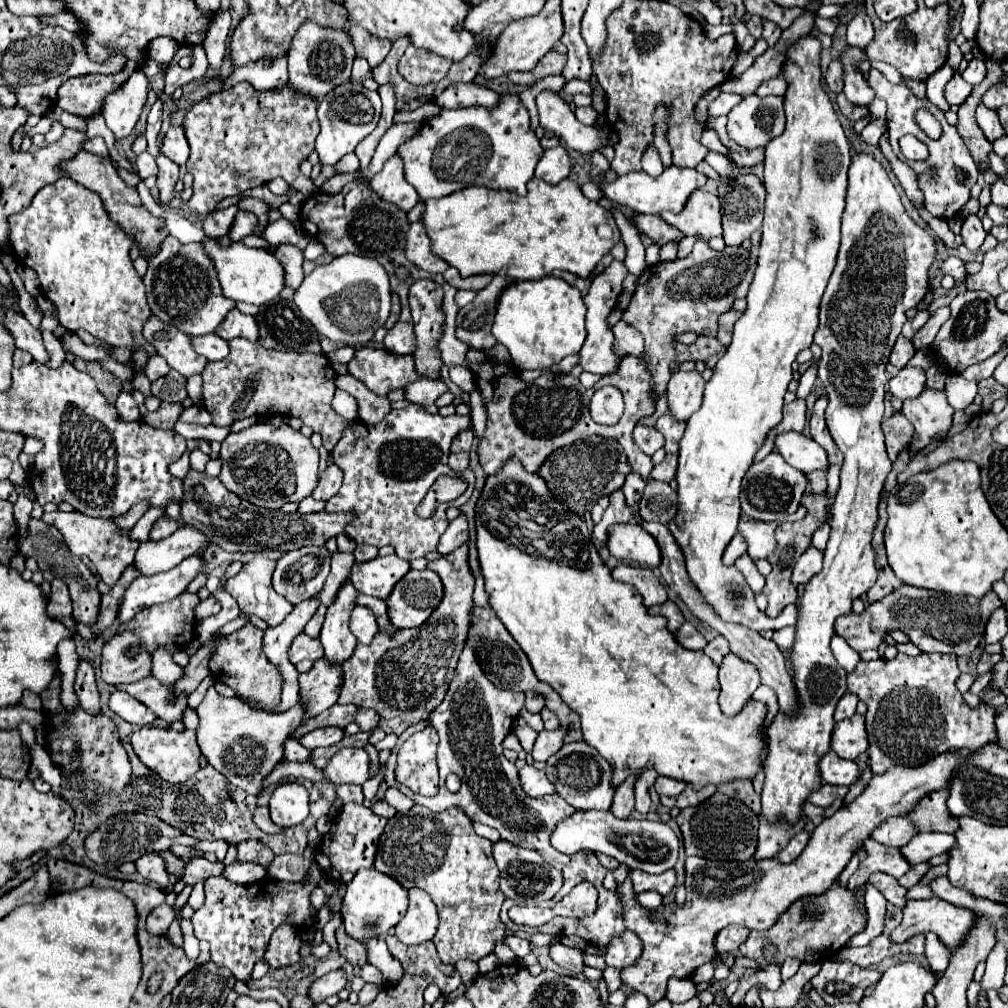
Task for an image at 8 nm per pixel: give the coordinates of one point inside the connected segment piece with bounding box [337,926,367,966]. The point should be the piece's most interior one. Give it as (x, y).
(354, 951)

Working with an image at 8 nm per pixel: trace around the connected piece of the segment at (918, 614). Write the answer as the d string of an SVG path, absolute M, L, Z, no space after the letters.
M901 586L893 594L885 596L879 602L873 602L863 614L845 614L835 620L835 632L843 636L849 646L857 652L877 648L887 630L903 630L911 642L923 652L945 652L965 656L975 650L975 646L983 640L985 624L995 608L1003 602L995 592L989 592L985 598L973 596L949 596L925 588Z

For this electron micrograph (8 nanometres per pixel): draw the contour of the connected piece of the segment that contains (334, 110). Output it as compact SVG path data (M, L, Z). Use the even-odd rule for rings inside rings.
M347 80L345 84L333 88L333 92L329 92L317 108L317 116L319 116L319 124L321 124L321 132L317 136L315 142L315 150L319 152L321 164L329 164L335 166L345 154L353 152L355 146L369 136L381 116L381 98L377 92L367 90L361 82L353 82Z

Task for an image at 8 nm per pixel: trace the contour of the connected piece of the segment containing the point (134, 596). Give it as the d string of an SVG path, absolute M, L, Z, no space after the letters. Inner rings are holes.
M189 556L177 568L171 568L169 572L161 572L157 576L139 576L133 580L133 584L125 590L123 604L119 606L119 622L129 622L139 610L169 602L185 592L191 580L195 580L199 574L203 574L203 568L207 566L203 556Z

